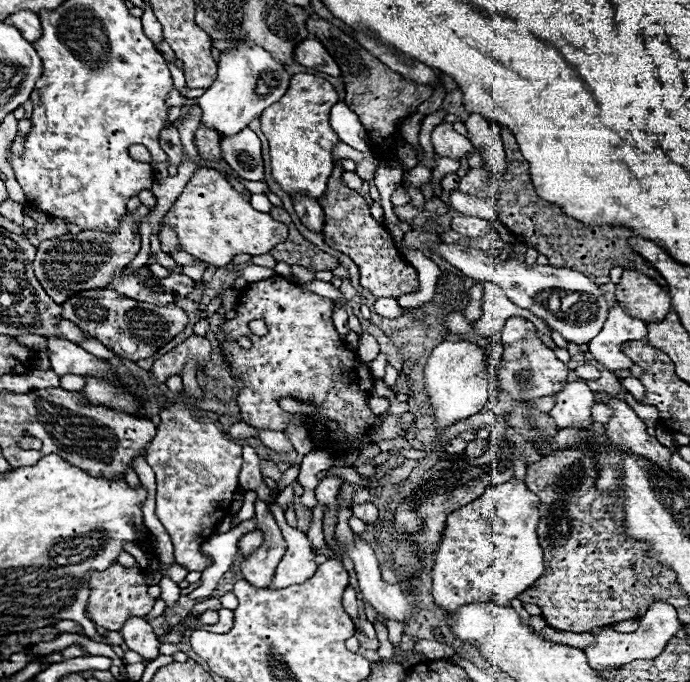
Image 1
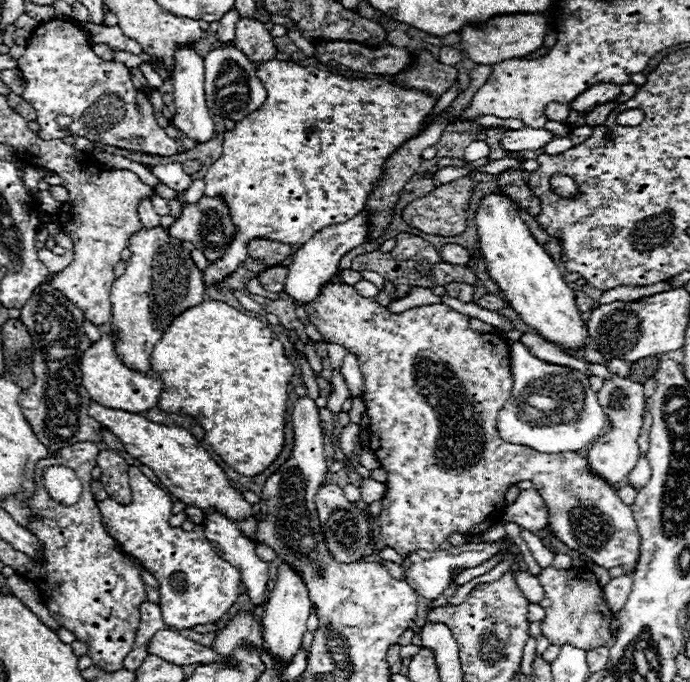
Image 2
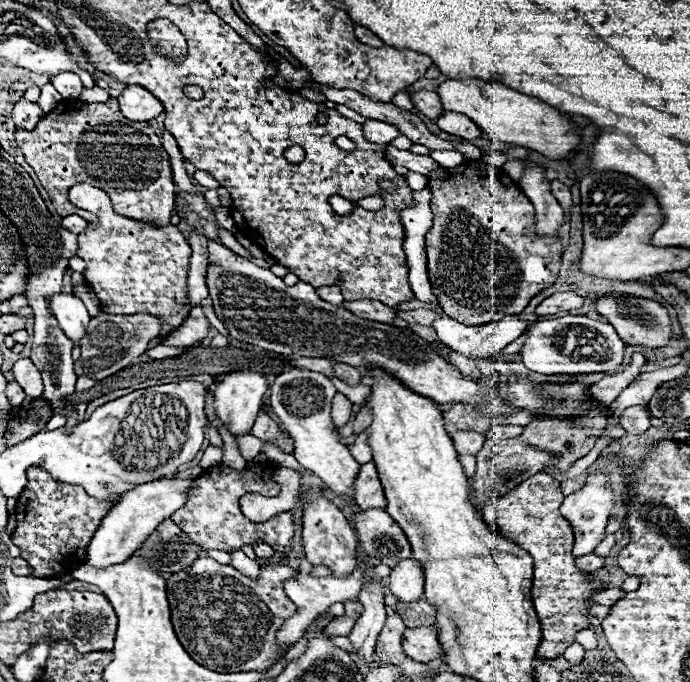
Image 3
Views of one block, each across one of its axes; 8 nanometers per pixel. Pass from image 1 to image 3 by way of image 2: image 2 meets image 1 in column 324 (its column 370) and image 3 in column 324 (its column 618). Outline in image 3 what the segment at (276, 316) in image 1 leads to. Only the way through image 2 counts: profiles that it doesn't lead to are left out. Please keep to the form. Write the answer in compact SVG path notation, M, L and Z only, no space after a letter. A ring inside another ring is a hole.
M320 488L304 494L304 524L302 524L304 552L310 564L322 564L332 570L334 578L350 576L356 570L356 534L346 516L320 494Z

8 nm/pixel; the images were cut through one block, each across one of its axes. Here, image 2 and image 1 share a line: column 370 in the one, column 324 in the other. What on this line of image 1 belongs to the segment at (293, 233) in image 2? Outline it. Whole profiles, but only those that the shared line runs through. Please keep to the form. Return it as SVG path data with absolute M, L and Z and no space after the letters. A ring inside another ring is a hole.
M294 74L288 92L262 112L260 124L270 144L272 176L284 192L306 194L310 198L320 198L324 194L326 182L334 168L332 148L338 142L336 132L332 132L328 124L330 108L336 102L338 92L328 80L312 74Z

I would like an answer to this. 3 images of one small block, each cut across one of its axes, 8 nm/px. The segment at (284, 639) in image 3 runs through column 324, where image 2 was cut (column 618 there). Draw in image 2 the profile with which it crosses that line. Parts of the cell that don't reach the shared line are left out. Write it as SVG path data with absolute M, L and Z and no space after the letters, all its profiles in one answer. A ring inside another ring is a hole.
M618 576L618 578L612 578L604 586L604 600L606 600L608 608L616 614L626 604L630 592L632 592L632 578L630 576Z

